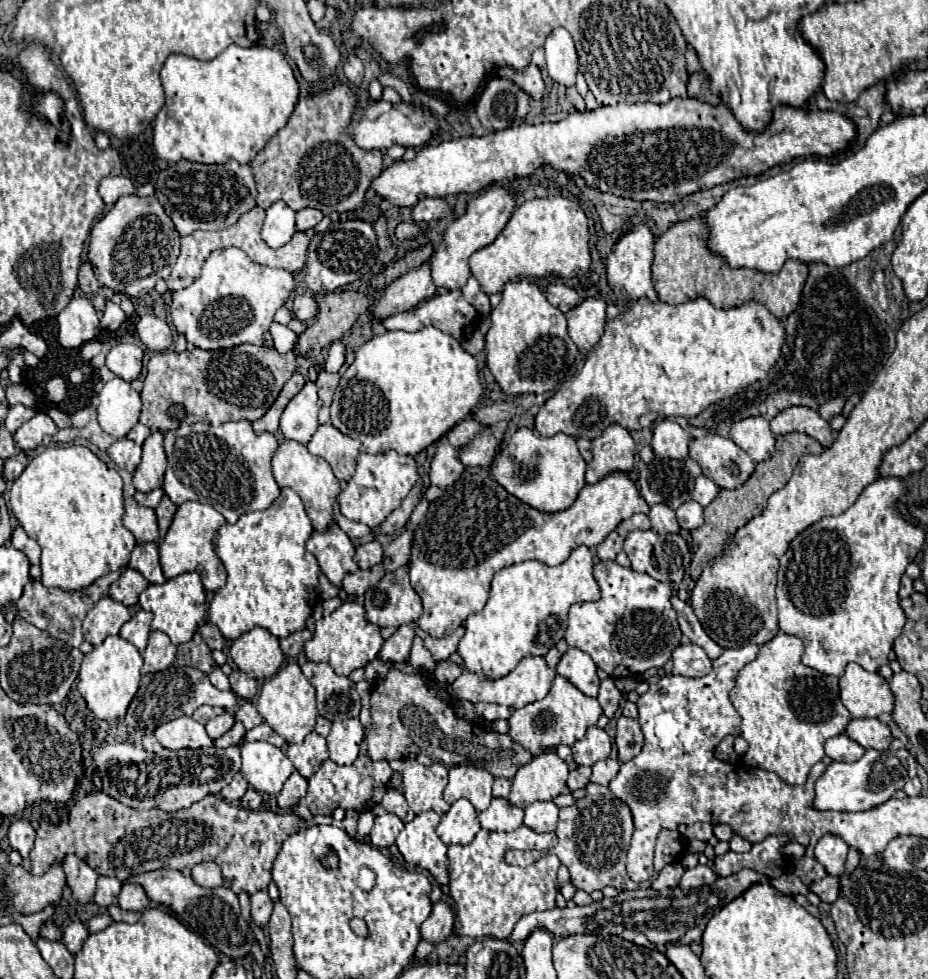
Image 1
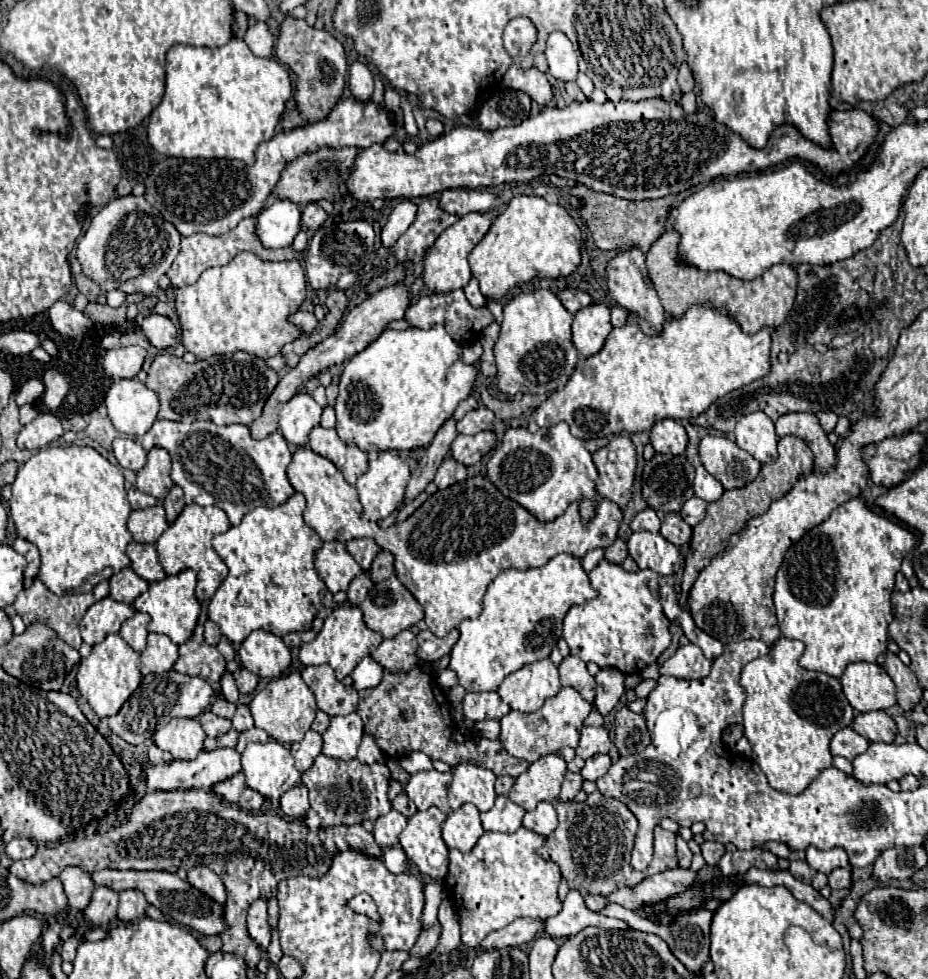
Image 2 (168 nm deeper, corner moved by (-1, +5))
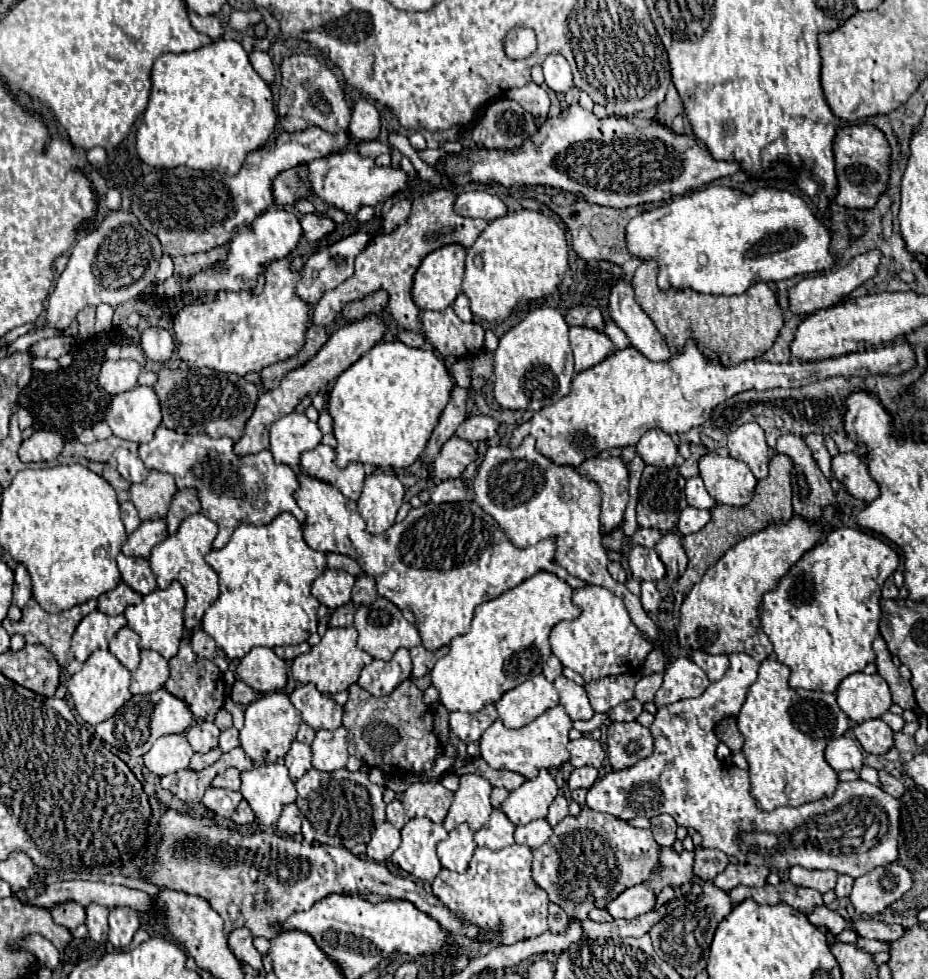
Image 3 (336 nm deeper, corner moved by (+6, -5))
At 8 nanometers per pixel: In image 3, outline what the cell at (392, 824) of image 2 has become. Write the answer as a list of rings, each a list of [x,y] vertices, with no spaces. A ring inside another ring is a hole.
[[[383,822],[371,836],[371,842],[367,844],[367,858],[375,862],[383,862],[397,850],[399,844],[401,844],[399,830],[393,824]]]

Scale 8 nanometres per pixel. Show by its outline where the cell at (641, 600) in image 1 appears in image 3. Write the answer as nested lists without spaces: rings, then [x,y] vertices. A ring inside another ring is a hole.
[[[587,584],[575,590],[573,604],[583,608],[581,616],[571,622],[559,622],[549,636],[551,650],[563,666],[579,672],[585,682],[611,674],[637,672],[643,666],[647,652],[651,652],[651,640],[643,640],[643,634],[631,622],[631,616],[619,596],[607,588]]]

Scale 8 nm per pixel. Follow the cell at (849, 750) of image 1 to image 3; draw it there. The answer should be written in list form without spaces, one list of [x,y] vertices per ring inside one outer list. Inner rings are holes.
[[[839,736],[831,740],[825,748],[825,760],[833,770],[855,770],[859,772],[863,766],[863,756],[859,750],[859,742],[849,736]]]

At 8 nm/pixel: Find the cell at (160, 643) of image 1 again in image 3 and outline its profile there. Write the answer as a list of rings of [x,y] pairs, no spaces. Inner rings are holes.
[[[141,650],[141,664],[131,676],[133,694],[149,694],[159,690],[169,678],[167,660],[155,650]]]

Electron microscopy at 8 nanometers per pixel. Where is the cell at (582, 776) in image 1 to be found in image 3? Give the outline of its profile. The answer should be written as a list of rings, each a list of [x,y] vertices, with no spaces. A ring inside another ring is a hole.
[[[559,794],[553,804],[549,806],[549,814],[547,814],[547,822],[551,826],[555,826],[557,822],[561,822],[565,816],[569,814],[569,806],[567,806],[567,798],[563,794]]]

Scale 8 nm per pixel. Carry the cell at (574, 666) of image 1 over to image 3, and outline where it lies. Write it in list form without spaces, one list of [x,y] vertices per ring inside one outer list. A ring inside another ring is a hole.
[[[559,676],[555,680],[555,688],[559,692],[559,702],[565,708],[565,712],[569,714],[571,720],[589,720],[593,716],[593,708],[587,700],[585,688],[575,684],[573,680]]]

